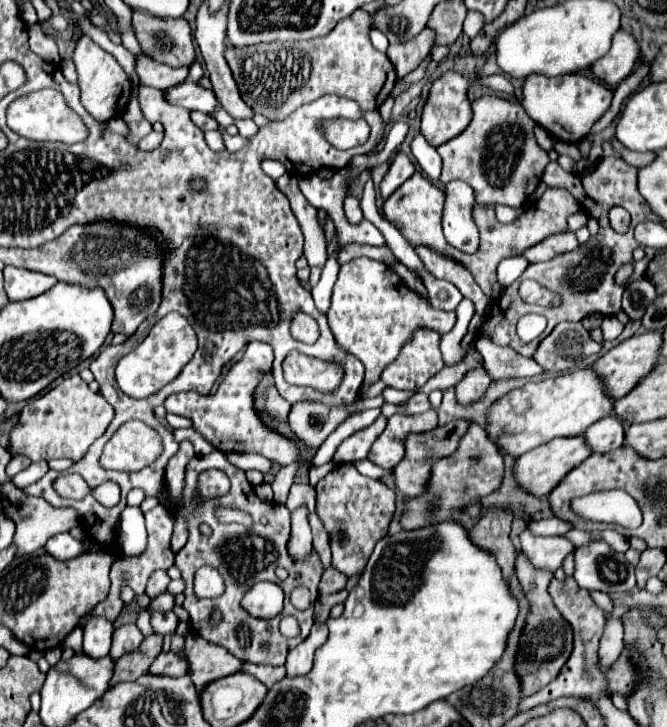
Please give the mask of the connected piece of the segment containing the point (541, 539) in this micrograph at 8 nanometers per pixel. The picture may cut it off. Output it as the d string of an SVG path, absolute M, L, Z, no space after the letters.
M528 528L520 532L520 546L536 568L552 568L552 572L562 566L566 554L576 550L564 536L536 536Z

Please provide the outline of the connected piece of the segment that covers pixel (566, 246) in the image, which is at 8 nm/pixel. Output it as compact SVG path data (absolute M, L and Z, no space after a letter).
M567 230L566 232L549 236L538 245L526 249L526 252L522 252L522 256L524 256L530 264L536 264L536 262L552 260L554 256L564 254L564 252L570 252L578 248L578 246L579 243L575 233Z

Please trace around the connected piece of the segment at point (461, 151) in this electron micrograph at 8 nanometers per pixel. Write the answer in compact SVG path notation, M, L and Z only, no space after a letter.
M482 96L472 102L474 118L468 128L438 146L438 154L444 160L440 182L452 180L468 182L476 192L478 204L504 204L510 208L522 208L526 198L536 190L542 180L544 168L550 162L546 150L542 150L534 138L536 122L520 108L518 102L498 96Z

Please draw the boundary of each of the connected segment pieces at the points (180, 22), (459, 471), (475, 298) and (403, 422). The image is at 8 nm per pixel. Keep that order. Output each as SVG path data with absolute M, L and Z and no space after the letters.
M134 12L132 28L142 50L156 62L168 66L190 66L194 62L192 34L184 18L158 18L148 16L148 12Z
M472 422L470 430L466 432L464 440L460 440L458 450L450 458L442 458L432 468L432 476L428 482L428 490L424 496L412 498L406 504L402 526L408 528L420 528L424 524L436 524L440 520L450 520L450 512L454 508L472 504L474 500L480 500L494 492L504 478L504 456L498 452L498 448L488 442L488 436L482 428Z
M426 246L416 247L416 252L422 258L424 266L430 274L434 274L440 280L452 282L462 292L464 298L470 298L474 302L476 314L486 318L486 314L488 314L488 310L492 306L492 300L482 292L482 288L476 284L472 274L462 264L458 264L452 259L444 258Z
M428 410L424 414L414 414L414 416L394 414L392 418L388 418L386 430L372 444L368 460L382 468L394 468L404 458L406 438L410 434L422 434L422 432L436 430L436 426L438 426L436 410Z

